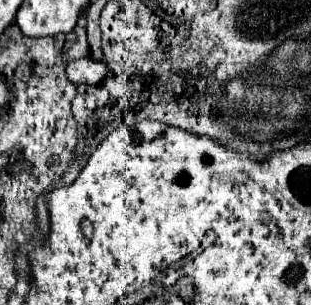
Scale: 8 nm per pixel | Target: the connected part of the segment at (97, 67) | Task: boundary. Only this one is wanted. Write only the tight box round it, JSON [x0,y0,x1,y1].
[66,59,108,85]

